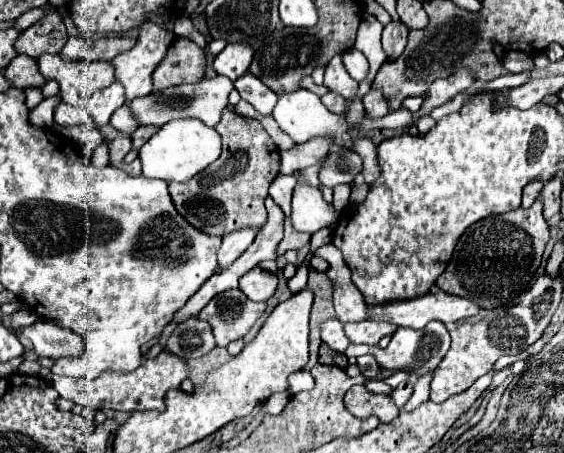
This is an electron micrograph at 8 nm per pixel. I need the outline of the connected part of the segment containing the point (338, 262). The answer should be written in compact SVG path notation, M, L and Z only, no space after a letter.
M323 245L313 255L323 257L329 263L329 275L335 283L333 303L337 311L337 319L347 321L363 321L369 319L369 305L365 303L363 295L351 283L351 271L347 269L341 251L335 245Z

